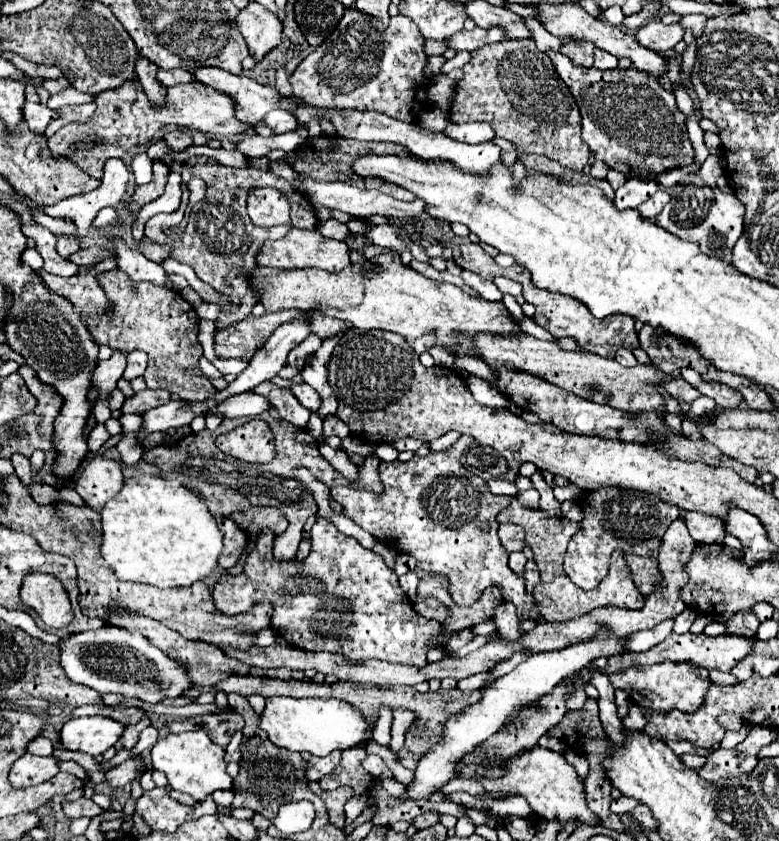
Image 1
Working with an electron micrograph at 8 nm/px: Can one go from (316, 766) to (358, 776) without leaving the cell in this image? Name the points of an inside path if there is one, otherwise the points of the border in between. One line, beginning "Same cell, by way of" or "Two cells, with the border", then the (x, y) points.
Two cells, with the border (318, 781), (335, 770), (341, 761), (342, 753)

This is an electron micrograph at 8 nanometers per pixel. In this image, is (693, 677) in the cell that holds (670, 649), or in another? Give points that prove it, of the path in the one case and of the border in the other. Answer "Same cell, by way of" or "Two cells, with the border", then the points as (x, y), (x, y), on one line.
Two cells, with the border (608, 675), (628, 670), (630, 667), (653, 665), (668, 661), (689, 663), (691, 666), (701, 667), (709, 671)

